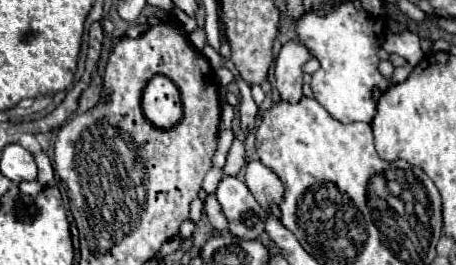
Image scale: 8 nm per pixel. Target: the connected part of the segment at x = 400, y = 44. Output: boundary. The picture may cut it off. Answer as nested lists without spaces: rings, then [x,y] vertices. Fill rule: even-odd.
[[[408,30],[402,34],[386,34],[382,48],[388,54],[398,54],[406,58],[410,66],[416,66],[424,58],[424,52],[420,48],[420,38]]]

